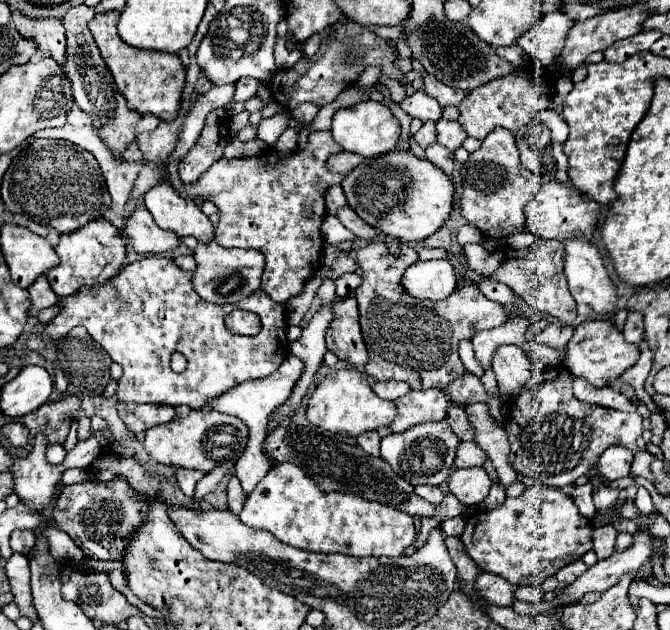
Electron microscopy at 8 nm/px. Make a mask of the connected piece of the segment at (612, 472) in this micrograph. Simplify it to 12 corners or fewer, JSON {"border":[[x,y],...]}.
{"border":[[620,446],[606,448],[592,486],[630,474],[634,454]]}

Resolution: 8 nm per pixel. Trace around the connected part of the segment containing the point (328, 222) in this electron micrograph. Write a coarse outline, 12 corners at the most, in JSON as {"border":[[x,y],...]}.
{"border":[[326,216],[320,232],[330,242],[346,240],[348,230],[336,216]]}

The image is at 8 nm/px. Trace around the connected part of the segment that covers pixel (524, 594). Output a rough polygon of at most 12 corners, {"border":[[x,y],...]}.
{"border":[[520,586],[520,600],[540,602],[542,592],[534,586]]}

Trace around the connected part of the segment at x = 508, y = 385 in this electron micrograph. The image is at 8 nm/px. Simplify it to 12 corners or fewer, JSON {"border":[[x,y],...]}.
{"border":[[498,346],[492,370],[504,400],[536,368],[518,346]]}

